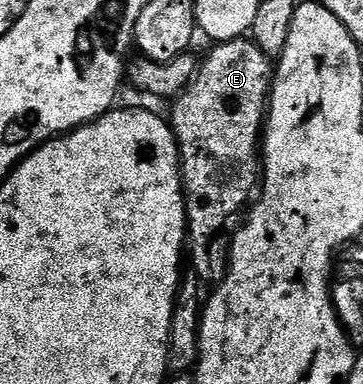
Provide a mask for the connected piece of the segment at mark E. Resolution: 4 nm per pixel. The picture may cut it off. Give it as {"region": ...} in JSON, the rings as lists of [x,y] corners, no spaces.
{"region":[[[242,38],[239,40],[228,40],[222,44],[214,43],[213,48],[206,54],[205,60],[200,61],[197,75],[185,87],[184,92],[172,101],[173,116],[171,115],[171,127],[177,136],[177,147],[181,150],[181,183],[185,193],[185,227],[187,229],[187,256],[193,259],[192,271],[196,273],[202,281],[208,282],[213,276],[213,264],[222,263],[226,255],[226,245],[221,245],[217,241],[217,232],[221,232],[237,215],[240,217],[246,211],[247,205],[254,199],[255,193],[259,188],[259,181],[263,175],[263,129],[265,127],[265,117],[269,107],[269,93],[273,86],[273,77],[275,75],[274,61],[251,38]]]}

